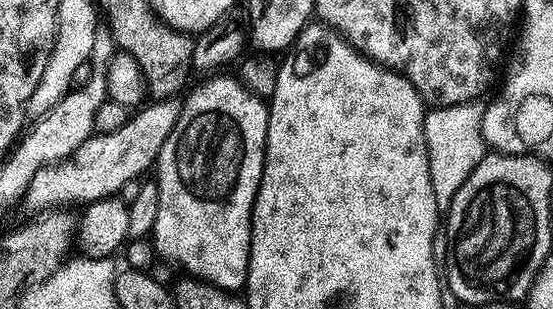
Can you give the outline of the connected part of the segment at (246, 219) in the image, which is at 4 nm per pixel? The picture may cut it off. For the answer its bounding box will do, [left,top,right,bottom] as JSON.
[151,76,269,291]

